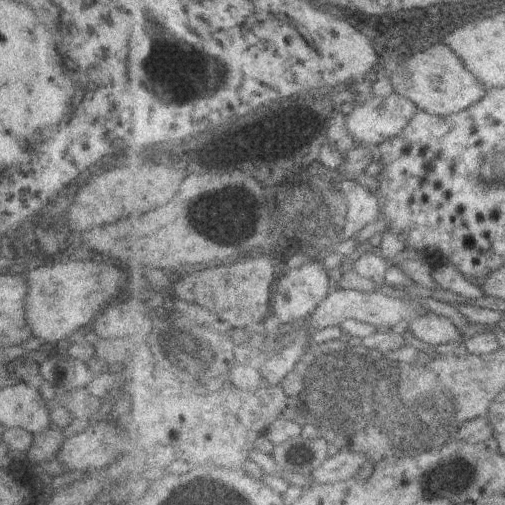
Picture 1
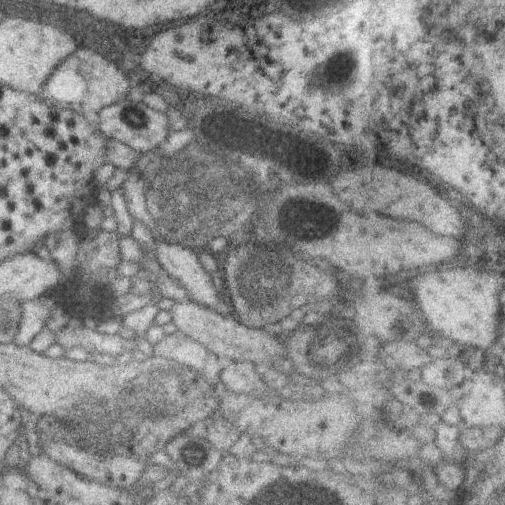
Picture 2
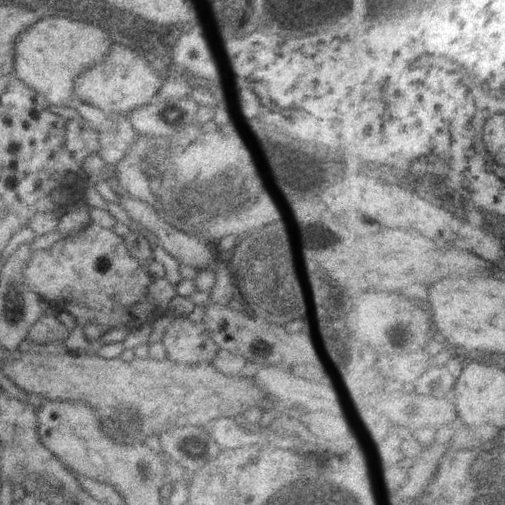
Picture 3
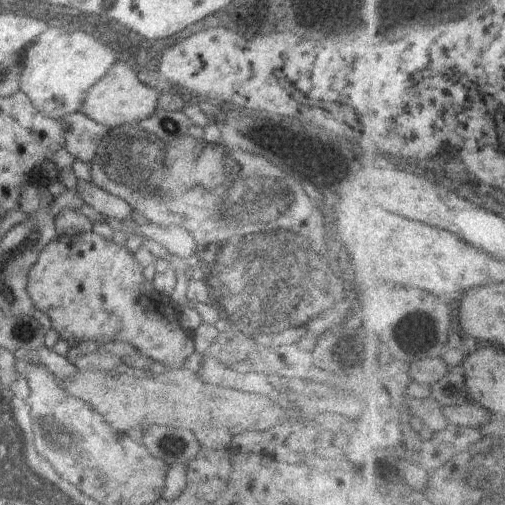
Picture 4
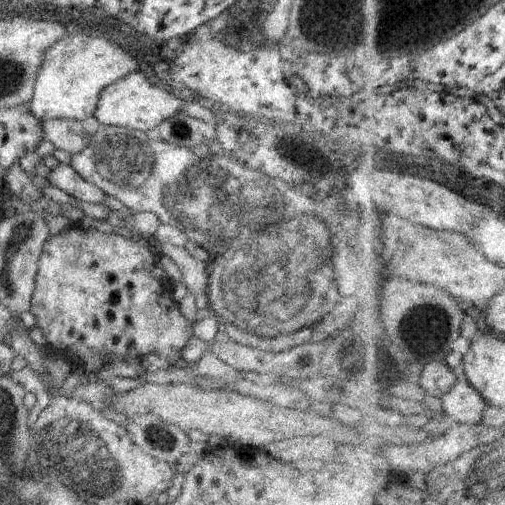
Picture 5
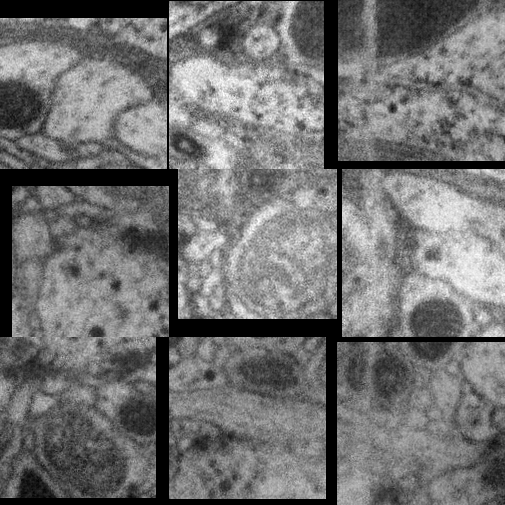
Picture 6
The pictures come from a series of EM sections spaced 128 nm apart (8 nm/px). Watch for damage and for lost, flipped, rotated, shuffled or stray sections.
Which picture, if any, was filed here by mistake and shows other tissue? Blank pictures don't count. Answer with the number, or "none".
none

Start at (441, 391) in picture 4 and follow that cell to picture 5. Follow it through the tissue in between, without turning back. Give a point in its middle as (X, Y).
(465, 405)

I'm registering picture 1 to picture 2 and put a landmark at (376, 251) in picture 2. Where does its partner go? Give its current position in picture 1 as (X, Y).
(128, 251)

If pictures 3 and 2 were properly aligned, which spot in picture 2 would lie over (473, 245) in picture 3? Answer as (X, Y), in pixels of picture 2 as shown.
(485, 240)

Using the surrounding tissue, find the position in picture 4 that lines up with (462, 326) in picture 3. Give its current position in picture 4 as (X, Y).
(468, 323)

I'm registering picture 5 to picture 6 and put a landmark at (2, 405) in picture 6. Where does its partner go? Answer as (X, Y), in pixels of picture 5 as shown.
(15, 412)

